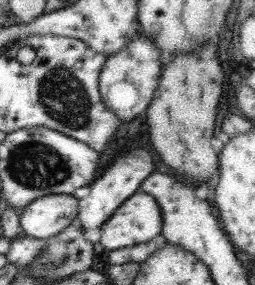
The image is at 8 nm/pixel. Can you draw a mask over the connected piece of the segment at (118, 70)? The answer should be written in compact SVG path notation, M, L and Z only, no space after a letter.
M139 31L119 53L106 57L98 79L101 101L121 121L142 118L157 89L159 75L159 50L153 40Z

